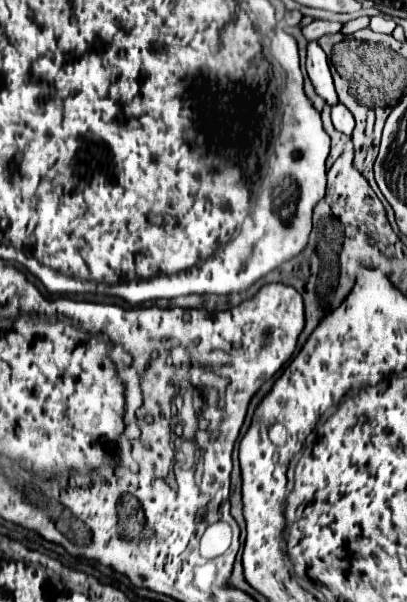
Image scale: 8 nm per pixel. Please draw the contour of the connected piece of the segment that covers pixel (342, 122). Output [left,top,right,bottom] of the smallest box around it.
[332,103,354,135]

